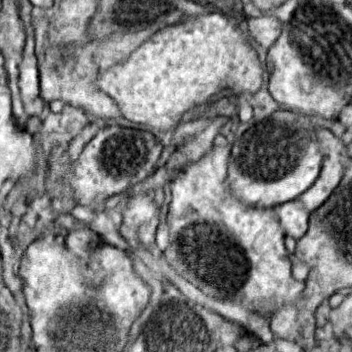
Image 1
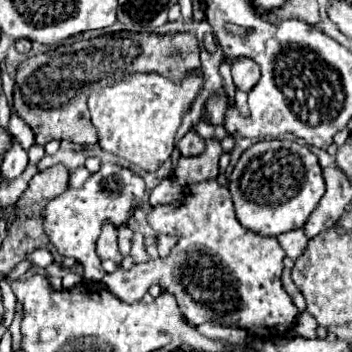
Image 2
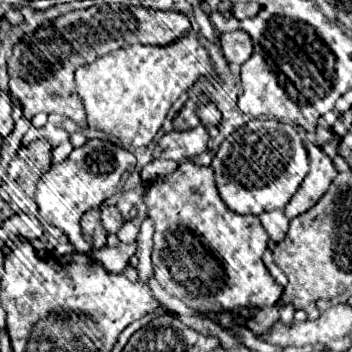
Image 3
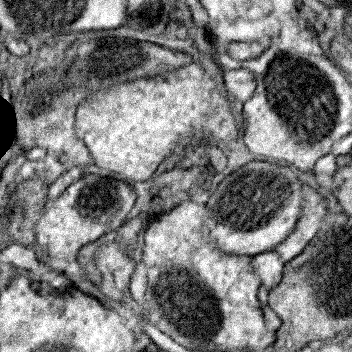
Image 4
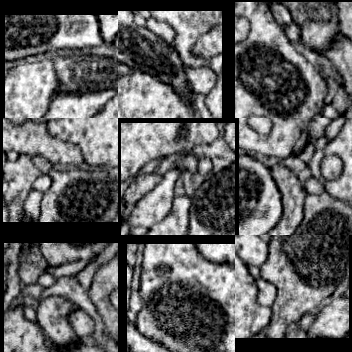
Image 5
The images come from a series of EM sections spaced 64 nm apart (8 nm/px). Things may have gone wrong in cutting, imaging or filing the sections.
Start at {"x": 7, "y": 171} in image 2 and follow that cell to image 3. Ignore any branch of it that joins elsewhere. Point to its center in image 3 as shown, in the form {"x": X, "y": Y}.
{"x": 3, "y": 121}

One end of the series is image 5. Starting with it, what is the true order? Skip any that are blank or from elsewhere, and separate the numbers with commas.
5, 1, 4, 3, 2

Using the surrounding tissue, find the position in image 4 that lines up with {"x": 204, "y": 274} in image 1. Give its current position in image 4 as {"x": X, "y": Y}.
{"x": 177, "y": 324}

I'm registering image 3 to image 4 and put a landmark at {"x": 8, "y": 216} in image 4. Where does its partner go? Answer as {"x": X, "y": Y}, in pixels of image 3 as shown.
{"x": 11, "y": 185}

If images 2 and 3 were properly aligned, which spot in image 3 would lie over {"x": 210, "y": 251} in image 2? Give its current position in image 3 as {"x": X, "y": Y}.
{"x": 195, "y": 228}

